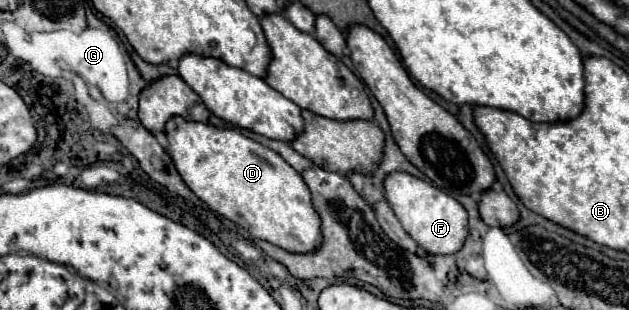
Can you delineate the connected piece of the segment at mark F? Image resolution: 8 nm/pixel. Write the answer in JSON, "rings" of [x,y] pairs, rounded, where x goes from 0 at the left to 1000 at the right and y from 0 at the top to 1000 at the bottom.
{"rings":[[[622,558],[612,577],[612,642],[641,739],[653,758],[653,771],[660,771],[660,784],[666,784],[666,797],[672,797],[672,810],[685,823],[720,823],[733,810],[746,758],[746,694],[727,642],[704,623],[688,590],[650,558]]]}

